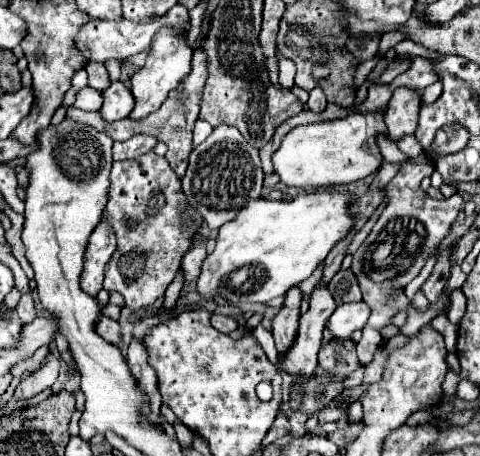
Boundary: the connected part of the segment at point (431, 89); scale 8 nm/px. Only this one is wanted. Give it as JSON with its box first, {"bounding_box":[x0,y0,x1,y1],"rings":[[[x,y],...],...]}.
{"bounding_box":[422,82,442,106],"rings":[[[440,82],[430,84],[428,88],[424,88],[424,90],[422,90],[422,106],[432,104],[440,94],[442,94],[442,84],[440,84]]]}

